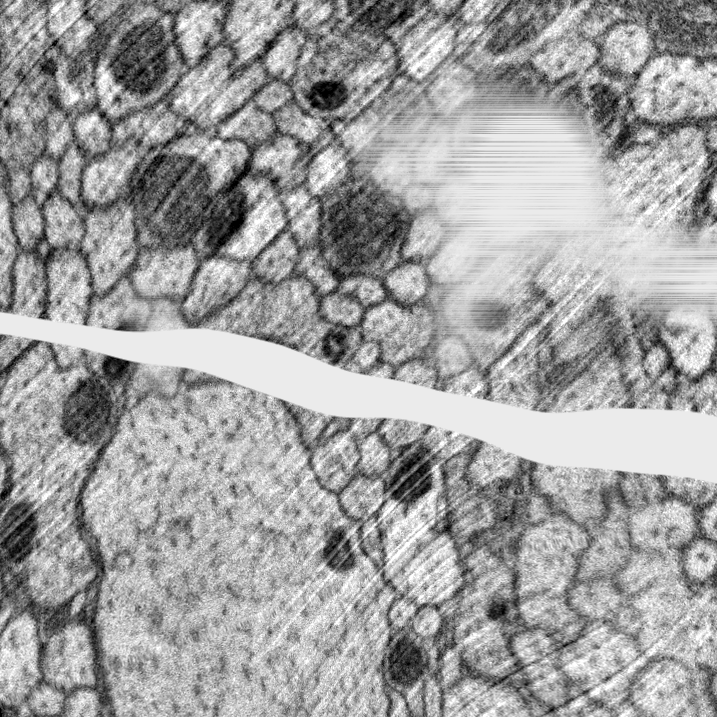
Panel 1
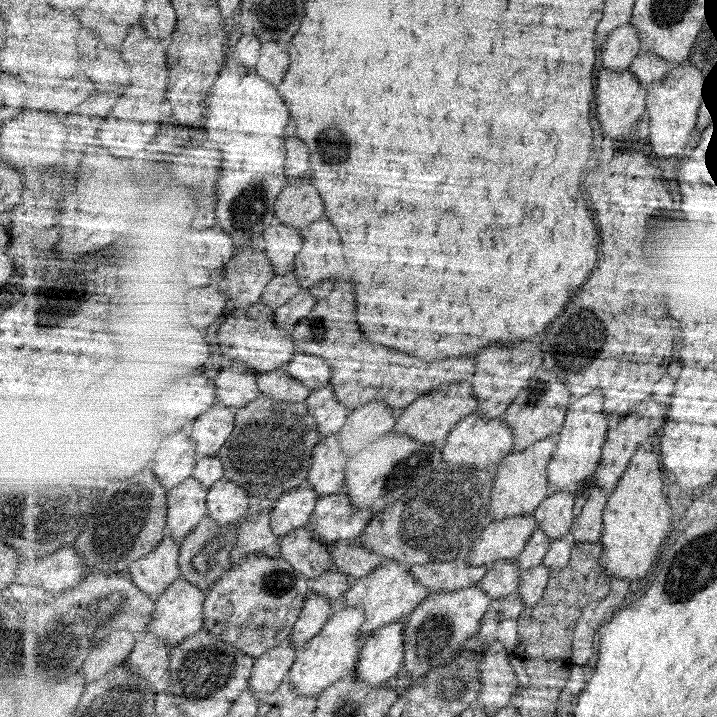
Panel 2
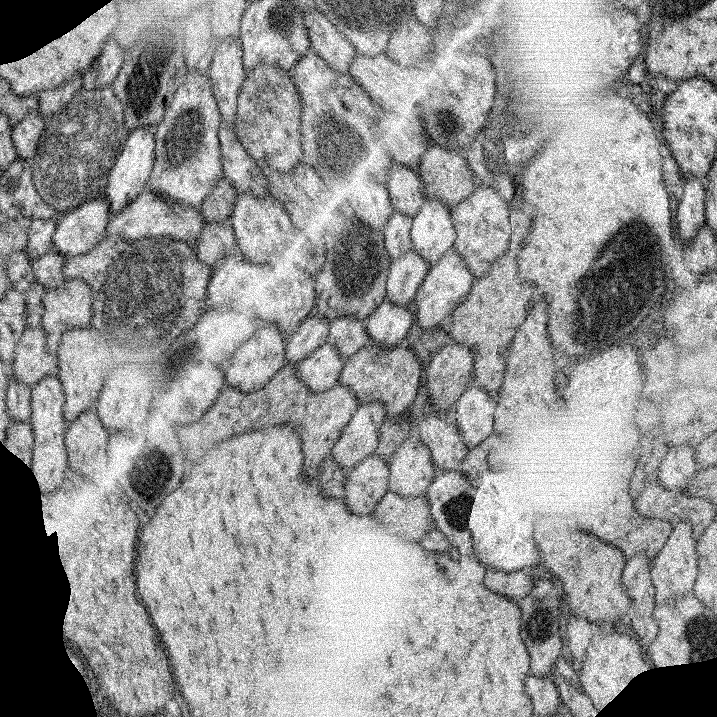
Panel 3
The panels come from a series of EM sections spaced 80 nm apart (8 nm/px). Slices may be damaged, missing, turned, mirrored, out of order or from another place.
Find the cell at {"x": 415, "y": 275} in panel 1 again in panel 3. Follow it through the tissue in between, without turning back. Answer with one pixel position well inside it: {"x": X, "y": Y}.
{"x": 389, "y": 327}

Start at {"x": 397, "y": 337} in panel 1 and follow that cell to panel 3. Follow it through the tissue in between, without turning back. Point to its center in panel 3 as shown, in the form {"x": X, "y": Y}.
{"x": 391, "y": 376}

